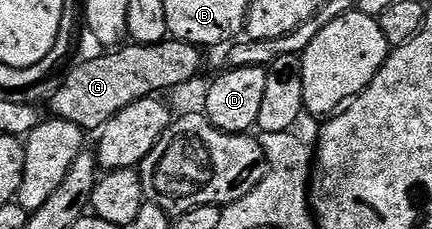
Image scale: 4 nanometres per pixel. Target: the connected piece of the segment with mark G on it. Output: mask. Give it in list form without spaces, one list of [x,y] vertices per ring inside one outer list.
[[[172,37],[155,45],[130,42],[101,54],[105,55],[79,64],[49,99],[49,107],[53,110],[50,112],[56,118],[71,121],[86,133],[100,132],[111,117],[127,109],[127,105],[135,105],[135,101],[160,96],[160,91],[173,91],[191,82],[207,63],[202,48]]]

